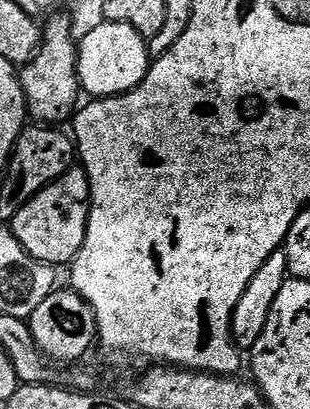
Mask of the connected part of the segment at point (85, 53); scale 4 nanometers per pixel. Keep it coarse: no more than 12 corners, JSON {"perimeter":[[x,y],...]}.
{"perimeter":[[98,21],[77,47],[90,99],[135,89],[151,65],[131,24]]}

